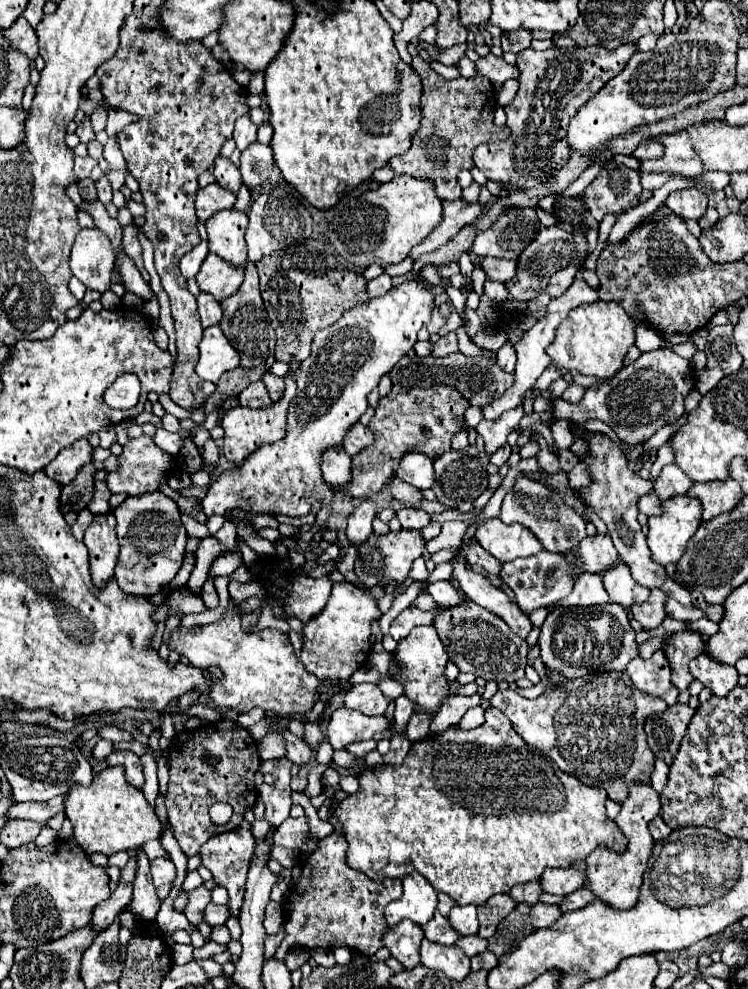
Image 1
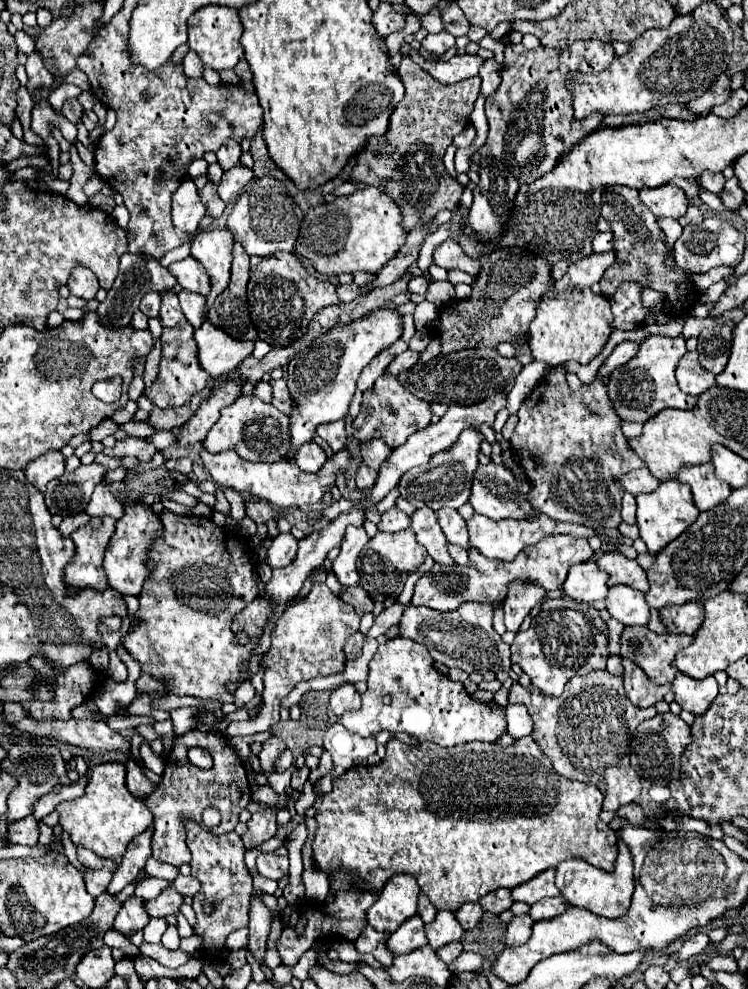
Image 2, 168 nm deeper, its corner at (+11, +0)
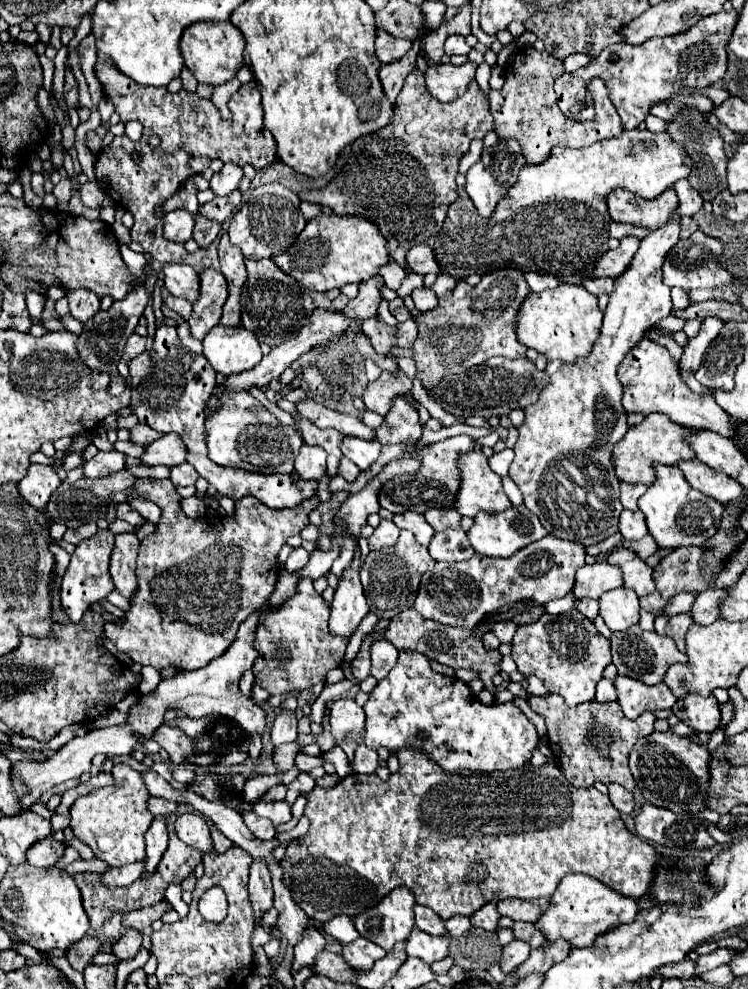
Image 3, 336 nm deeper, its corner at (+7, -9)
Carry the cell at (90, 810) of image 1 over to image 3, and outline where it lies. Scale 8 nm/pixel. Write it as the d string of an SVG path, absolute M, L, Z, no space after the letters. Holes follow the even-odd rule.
M115 765L113 779L115 783L111 787L95 789L93 793L79 797L73 803L71 829L83 843L93 849L99 859L111 867L123 867L127 863L145 859L145 833L153 821L153 815L147 809L151 795L143 783L141 773L129 765Z

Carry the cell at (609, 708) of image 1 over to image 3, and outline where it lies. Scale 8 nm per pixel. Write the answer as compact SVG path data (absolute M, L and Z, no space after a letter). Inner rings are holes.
M529 695L529 705L533 711L545 717L551 749L557 747L559 765L565 777L571 781L571 785L591 787L593 783L601 781L605 785L619 783L625 789L635 787L633 775L629 773L627 767L627 759L637 737L647 737L649 733L653 733L653 721L655 721L653 713L643 713L641 717L637 717L637 721L629 721L621 713L621 707L615 701L613 703L589 701L575 707L567 707L567 705L557 705L557 695L547 695L547 697ZM599 729L603 729L605 735L599 737L597 735Z

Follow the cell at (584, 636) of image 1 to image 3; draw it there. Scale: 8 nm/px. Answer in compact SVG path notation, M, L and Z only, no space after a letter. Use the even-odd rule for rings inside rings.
M577 611L541 615L535 623L517 627L511 641L511 657L523 677L539 677L547 691L561 695L569 707L595 697L595 685L601 681L603 669L611 663L609 639L599 635L593 621Z

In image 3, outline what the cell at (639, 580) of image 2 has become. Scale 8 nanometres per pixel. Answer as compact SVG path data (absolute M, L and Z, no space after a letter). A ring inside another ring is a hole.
M617 547L607 555L607 559L613 565L621 567L625 587L633 589L637 597L645 597L653 593L653 567L649 567L643 559L639 559L633 549Z

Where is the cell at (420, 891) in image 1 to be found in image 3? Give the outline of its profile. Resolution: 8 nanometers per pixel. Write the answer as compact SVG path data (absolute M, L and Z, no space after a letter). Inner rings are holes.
M405 887L393 889L379 905L365 909L353 919L361 937L389 951L397 941L407 941L413 929L415 897Z

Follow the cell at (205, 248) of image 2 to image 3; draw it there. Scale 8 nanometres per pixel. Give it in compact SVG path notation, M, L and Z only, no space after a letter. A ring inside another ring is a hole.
M205 269L199 275L199 297L193 303L193 311L187 319L189 331L193 339L203 341L203 337L209 333L211 327L215 327L221 319L221 307L227 299L227 285L225 277L221 277L215 269Z

